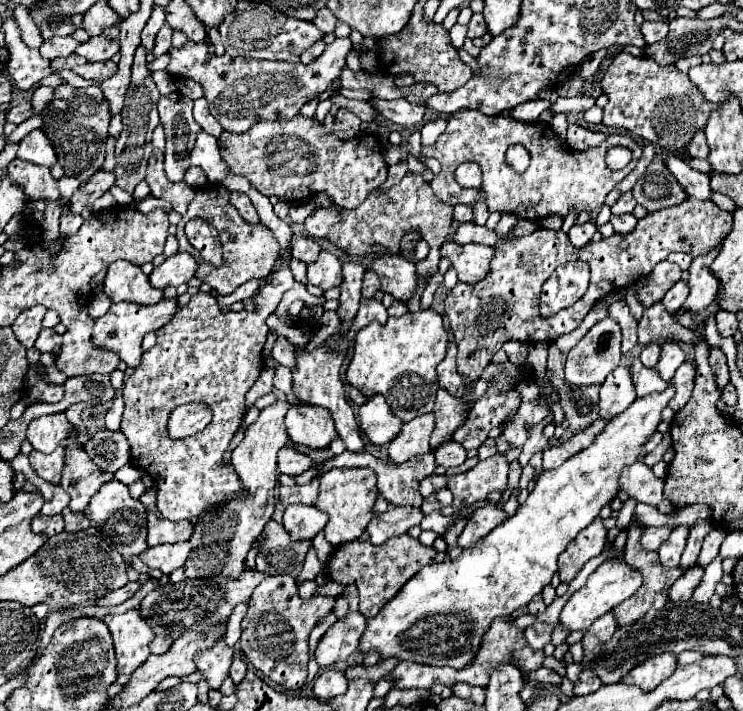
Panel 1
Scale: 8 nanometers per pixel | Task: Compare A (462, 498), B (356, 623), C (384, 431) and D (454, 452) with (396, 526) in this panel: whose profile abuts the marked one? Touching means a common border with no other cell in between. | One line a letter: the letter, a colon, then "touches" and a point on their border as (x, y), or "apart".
A: apart
B: apart
C: apart
D: apart

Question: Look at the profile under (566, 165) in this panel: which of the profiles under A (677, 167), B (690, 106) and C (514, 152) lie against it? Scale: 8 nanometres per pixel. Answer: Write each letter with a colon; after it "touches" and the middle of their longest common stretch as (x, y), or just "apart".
A: apart
B: touches (632, 136)
C: touches (510, 165)

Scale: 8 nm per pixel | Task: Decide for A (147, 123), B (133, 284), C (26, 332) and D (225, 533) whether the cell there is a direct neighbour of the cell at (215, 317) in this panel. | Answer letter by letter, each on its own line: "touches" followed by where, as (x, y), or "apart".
A: apart
B: apart
C: apart
D: touches (215, 507)

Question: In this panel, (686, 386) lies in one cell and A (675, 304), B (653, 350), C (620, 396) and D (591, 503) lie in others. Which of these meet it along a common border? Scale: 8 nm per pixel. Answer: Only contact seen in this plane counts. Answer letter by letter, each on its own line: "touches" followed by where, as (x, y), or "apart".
A: apart
B: apart
C: apart
D: touches (674, 393)

